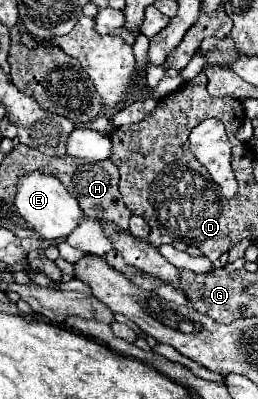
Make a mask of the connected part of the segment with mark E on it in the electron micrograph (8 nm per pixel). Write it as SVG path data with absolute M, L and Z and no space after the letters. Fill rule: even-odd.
M30 172L20 178L16 194L16 210L46 240L56 240L72 234L72 230L76 230L80 220L86 216L78 206L78 200L70 196L70 192L62 186L62 182L42 172Z

